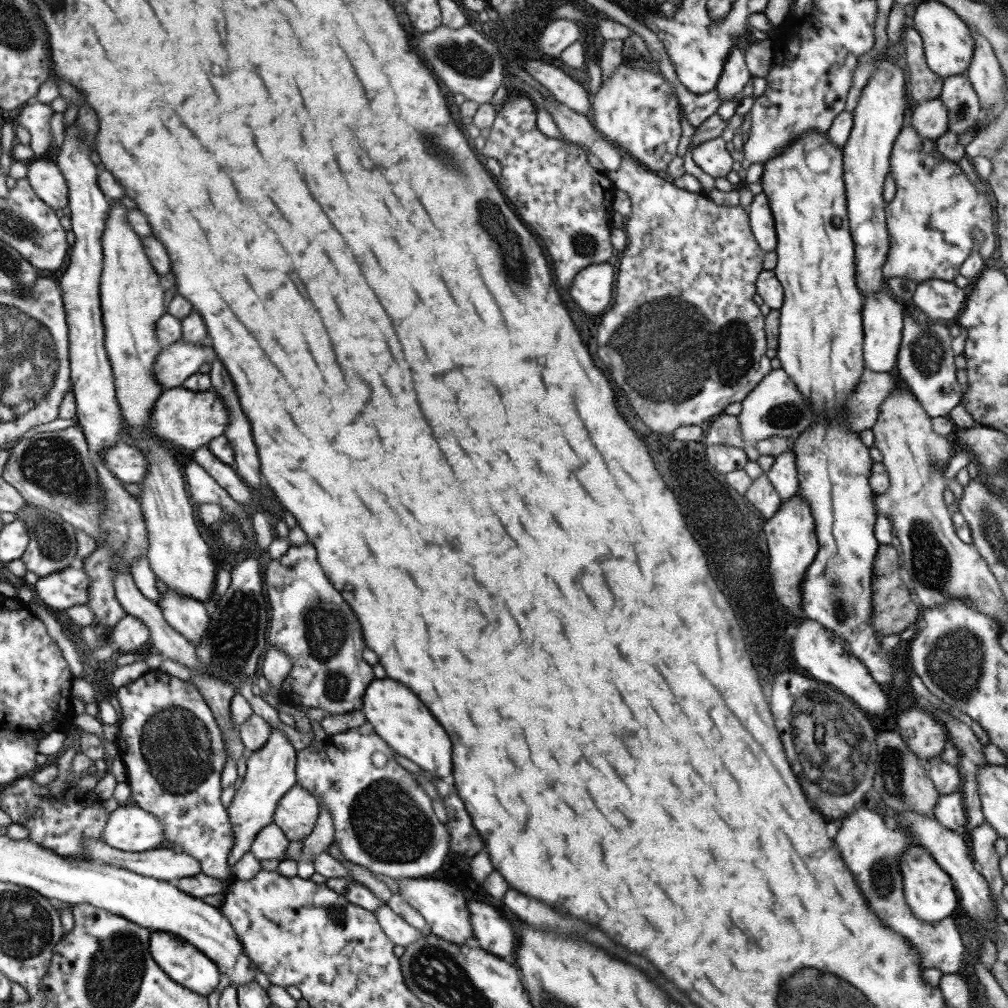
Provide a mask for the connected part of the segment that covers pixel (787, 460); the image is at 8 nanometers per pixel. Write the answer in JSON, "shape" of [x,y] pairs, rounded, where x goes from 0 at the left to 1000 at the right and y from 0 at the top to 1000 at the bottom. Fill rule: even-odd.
{"shape":[[[781,444],[777,450],[769,452],[767,460],[759,469],[765,482],[771,488],[774,498],[783,496],[792,488],[791,466],[789,466],[789,450]]]}

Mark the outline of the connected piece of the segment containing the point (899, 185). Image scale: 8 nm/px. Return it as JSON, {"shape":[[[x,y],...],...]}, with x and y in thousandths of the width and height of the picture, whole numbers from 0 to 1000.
{"shape":[[[903,124],[894,126],[883,150],[881,171],[889,186],[886,196],[877,204],[882,247],[875,264],[875,275],[878,278],[891,274],[912,281],[920,277],[944,279],[951,272],[951,263],[963,252],[965,227],[975,233],[969,252],[982,261],[981,253],[987,248],[988,232],[985,231],[981,197],[967,183],[961,181],[949,162],[934,155],[927,139],[915,137]]]}

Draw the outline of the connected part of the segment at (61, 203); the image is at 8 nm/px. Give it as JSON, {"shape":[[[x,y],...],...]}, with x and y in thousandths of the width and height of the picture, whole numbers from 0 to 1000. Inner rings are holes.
{"shape":[[[35,157],[27,161],[26,166],[25,177],[39,198],[53,208],[67,204],[66,184],[54,161]]]}

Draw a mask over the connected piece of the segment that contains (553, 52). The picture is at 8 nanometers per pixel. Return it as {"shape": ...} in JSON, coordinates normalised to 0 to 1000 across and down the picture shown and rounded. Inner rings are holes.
{"shape":[[[564,19],[545,21],[534,34],[533,51],[547,58],[553,58],[560,49],[571,50],[572,40],[576,39],[576,24]]]}

